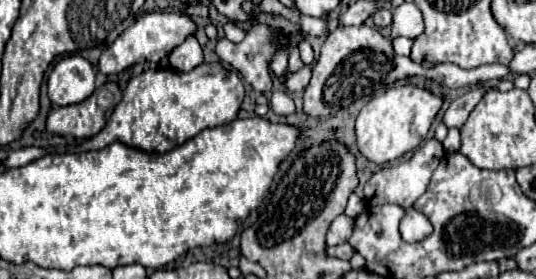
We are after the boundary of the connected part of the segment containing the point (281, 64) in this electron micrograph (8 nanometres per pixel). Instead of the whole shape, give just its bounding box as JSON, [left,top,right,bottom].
[271,52,287,78]

